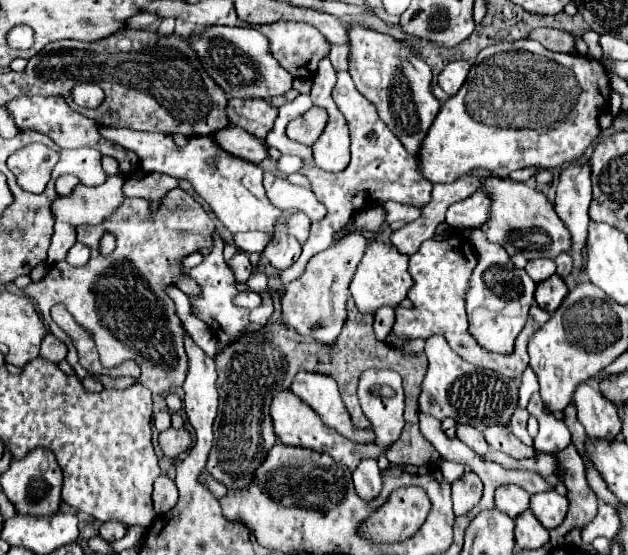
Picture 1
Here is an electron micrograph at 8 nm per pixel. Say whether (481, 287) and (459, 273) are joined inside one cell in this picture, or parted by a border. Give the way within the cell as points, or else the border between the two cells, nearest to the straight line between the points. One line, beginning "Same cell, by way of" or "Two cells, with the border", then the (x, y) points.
Two cells, with the border (469, 237), (477, 256), (477, 266), (472, 272), (469, 285), (467, 285), (465, 311), (469, 322), (470, 334), (478, 342)

